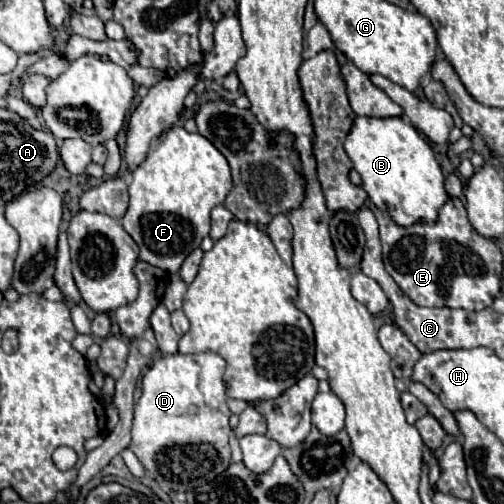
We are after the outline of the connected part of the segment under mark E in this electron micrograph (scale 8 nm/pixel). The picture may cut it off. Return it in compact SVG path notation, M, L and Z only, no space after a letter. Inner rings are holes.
M449 198L439 210L437 222L399 226L385 212L373 206L379 222L383 264L387 274L417 306L427 308L463 308L483 310L501 294L503 256L493 240L473 232L465 206L459 198Z

